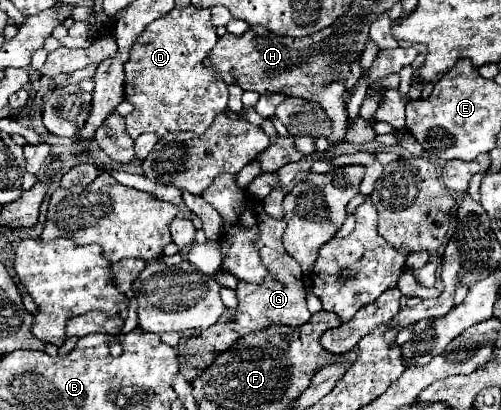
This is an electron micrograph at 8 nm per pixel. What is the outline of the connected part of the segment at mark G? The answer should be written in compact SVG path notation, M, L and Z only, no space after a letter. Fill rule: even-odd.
M266 213L258 216L261 238L257 242L261 250L263 266L267 268L269 276L263 284L249 284L239 282L237 286L237 298L239 306L235 310L233 330L241 336L253 334L255 330L265 330L267 326L289 326L299 328L311 320L311 312L307 310L305 294L303 294L303 272L301 266L287 254L287 250L281 244L281 236L285 232L285 220L283 218L271 218Z

